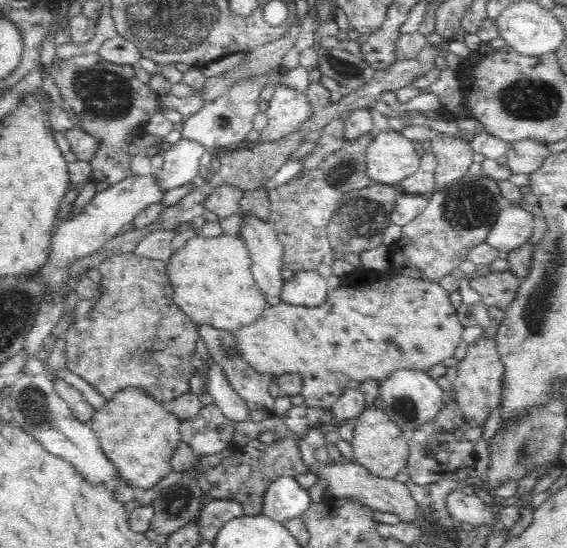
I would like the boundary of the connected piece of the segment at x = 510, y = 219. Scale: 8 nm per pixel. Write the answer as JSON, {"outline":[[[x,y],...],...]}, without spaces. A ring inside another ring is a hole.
{"outline":[[[523,204],[503,209],[486,242],[498,251],[513,251],[529,239],[534,230],[534,215]]]}

